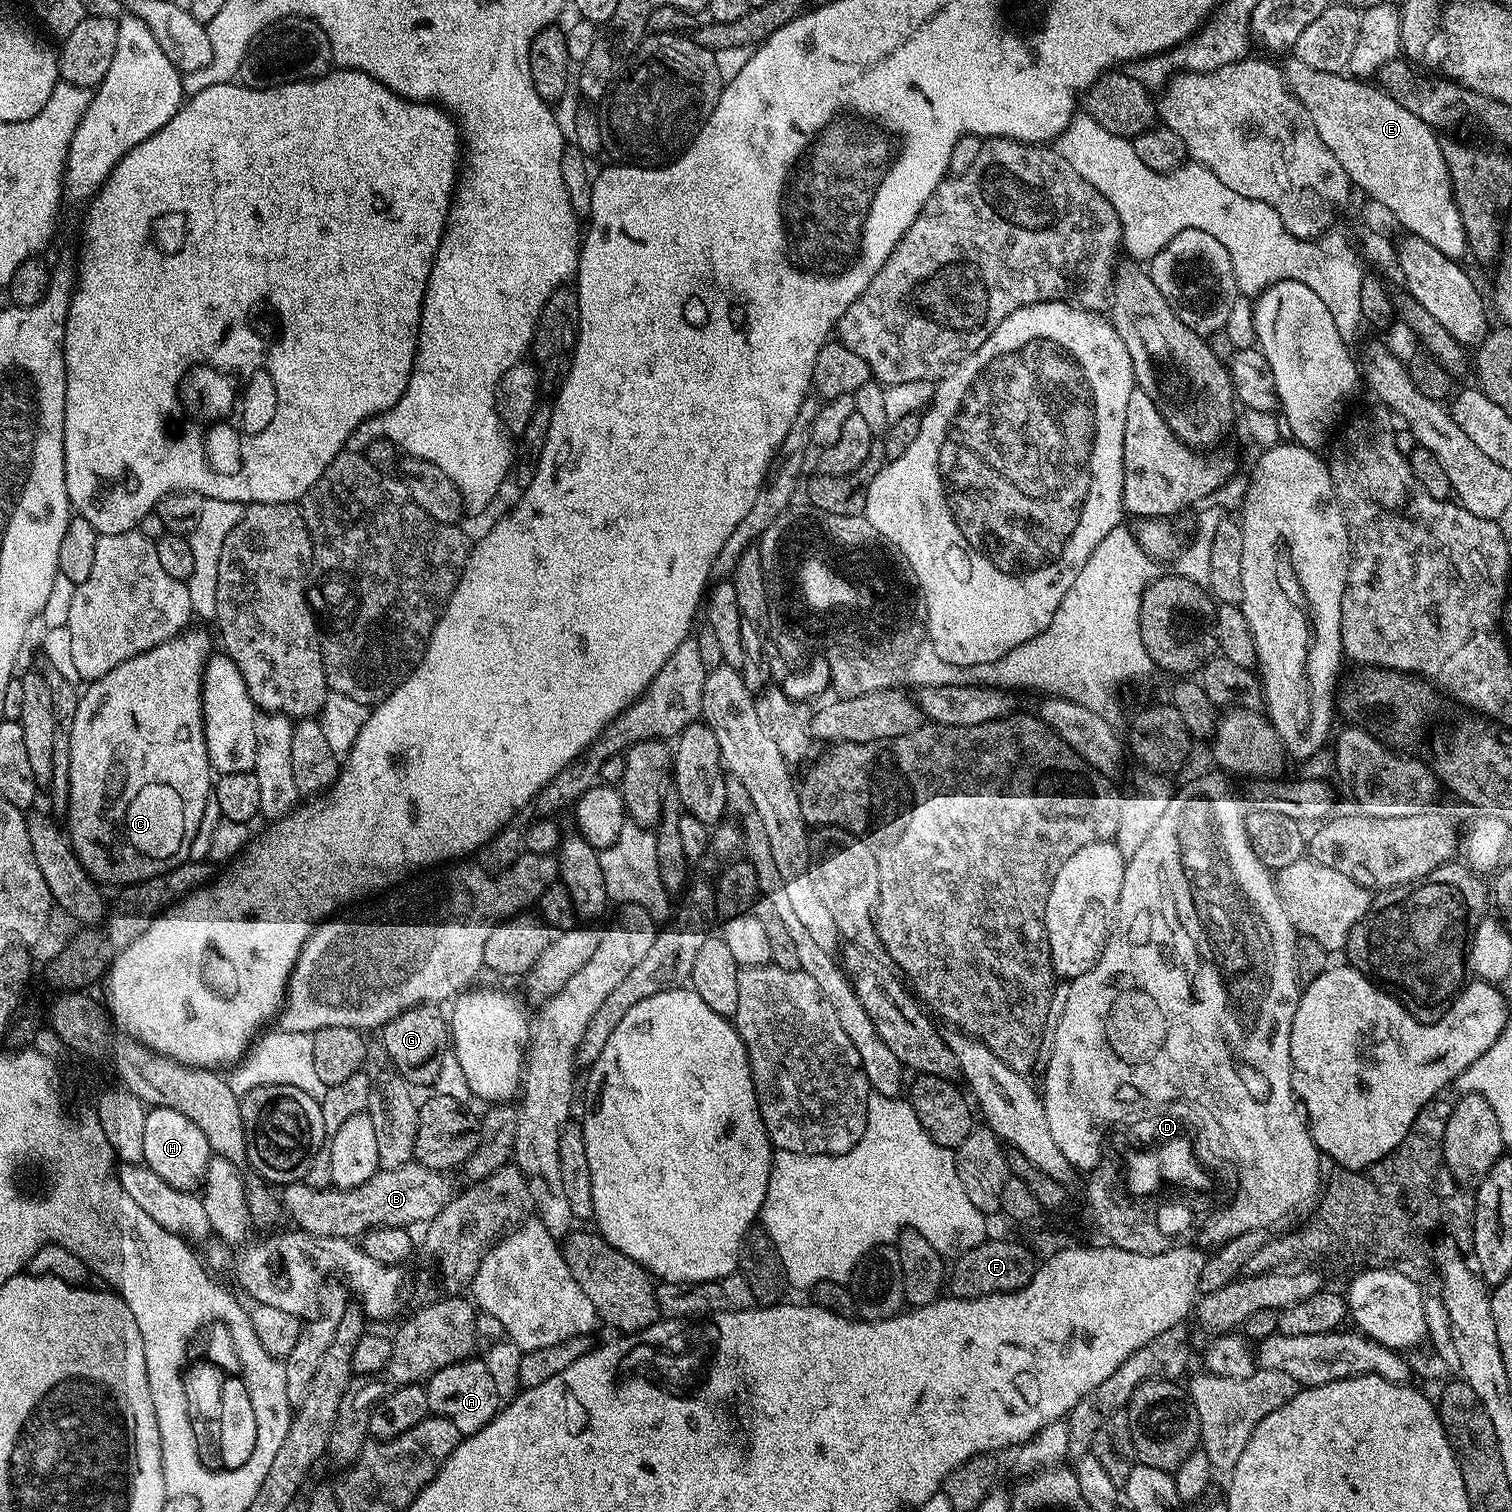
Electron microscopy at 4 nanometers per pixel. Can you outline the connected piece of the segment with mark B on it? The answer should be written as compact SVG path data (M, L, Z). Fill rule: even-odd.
M418 1163L403 1164L401 1168L386 1168L375 1172L372 1177L362 1182L362 1186L353 1188L312 1188L307 1182L283 1185L280 1204L284 1212L293 1220L295 1227L312 1236L342 1236L356 1238L369 1228L408 1228L412 1224L427 1225L454 1197L451 1175L448 1172L430 1170Z

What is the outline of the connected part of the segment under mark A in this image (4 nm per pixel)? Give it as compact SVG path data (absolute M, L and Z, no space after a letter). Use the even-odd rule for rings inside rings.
M480 1358L455 1360L453 1364L439 1368L428 1377L424 1393L428 1399L429 1413L454 1422L464 1436L472 1436L482 1430L482 1426L489 1424L502 1407L502 1398L494 1386L494 1378L490 1378L490 1370Z

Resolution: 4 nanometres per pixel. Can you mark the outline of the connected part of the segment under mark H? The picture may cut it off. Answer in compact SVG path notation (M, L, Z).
M149 1107L145 1114L143 1141L143 1163L150 1170L154 1170L158 1178L170 1182L172 1188L183 1192L191 1192L201 1187L208 1160L214 1153L206 1142L206 1134L202 1134L202 1130L198 1130L198 1126L194 1126L194 1122L186 1118L186 1114L173 1108Z

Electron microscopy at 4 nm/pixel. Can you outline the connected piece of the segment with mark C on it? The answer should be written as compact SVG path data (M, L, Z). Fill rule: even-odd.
M192 626L179 636L173 636L172 639L114 666L110 674L102 674L102 678L91 681L85 687L88 689L80 692L78 714L74 714L74 726L70 730L70 794L66 809L66 817L68 816L66 832L70 837L71 849L76 853L76 859L93 880L135 886L142 880L149 880L160 876L163 872L169 872L171 868L179 868L188 860L190 842L194 842L194 834L202 822L202 814L214 792L214 773L212 764L208 761L204 733L204 666L213 652L211 638L202 629Z

